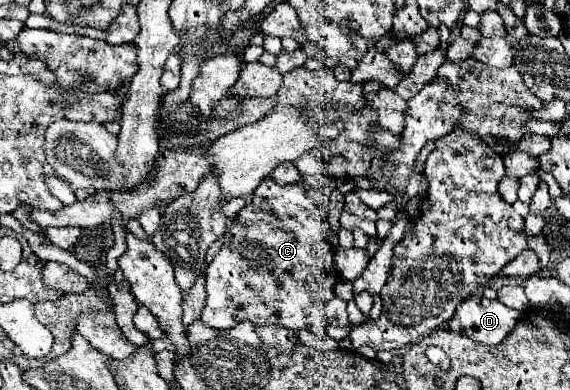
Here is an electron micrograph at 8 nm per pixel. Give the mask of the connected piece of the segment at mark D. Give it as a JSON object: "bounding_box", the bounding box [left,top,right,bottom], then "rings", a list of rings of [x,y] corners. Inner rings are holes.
{"bounding_box":[444,296,522,346],"rings":[[[468,296],[444,326],[452,332],[466,334],[472,340],[494,346],[514,332],[520,316],[522,314],[518,310],[508,308],[498,298],[488,300],[484,296]]]}

